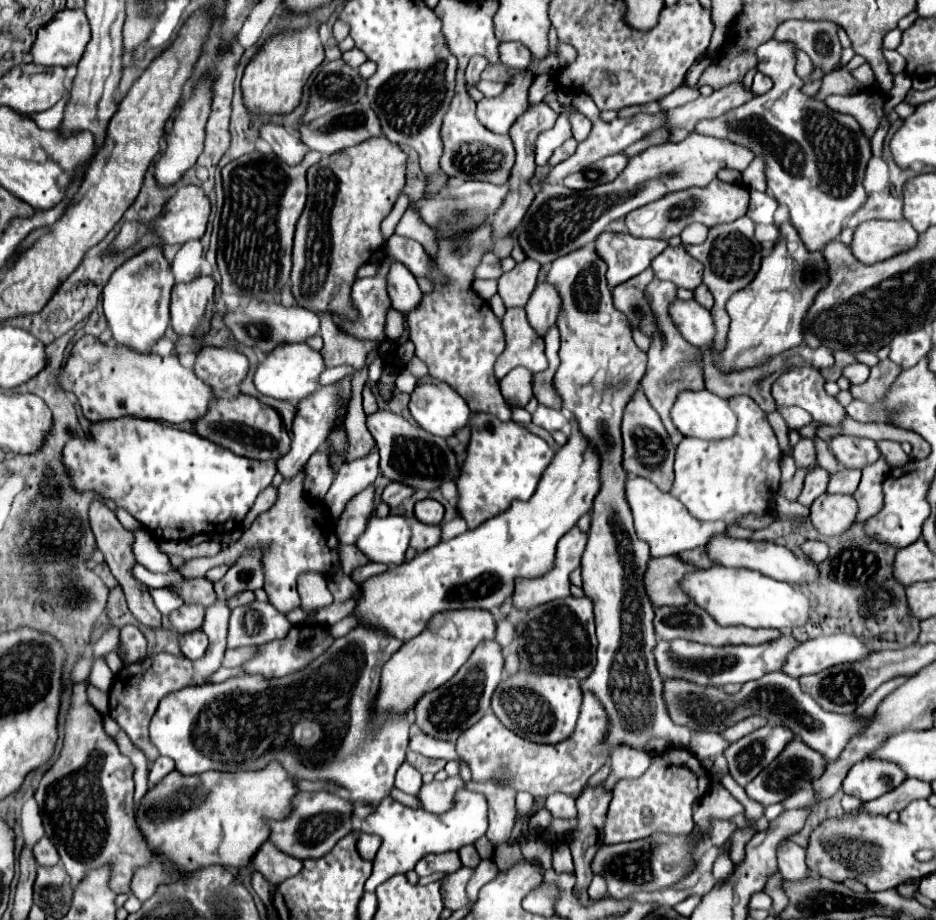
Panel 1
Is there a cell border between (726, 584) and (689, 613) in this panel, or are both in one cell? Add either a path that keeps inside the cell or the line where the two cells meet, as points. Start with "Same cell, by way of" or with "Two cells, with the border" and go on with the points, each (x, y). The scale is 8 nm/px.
Two cells, with the border (692, 601), (704, 608), (722, 626), (742, 625), (755, 629), (781, 631)

